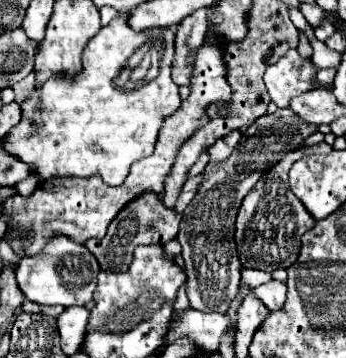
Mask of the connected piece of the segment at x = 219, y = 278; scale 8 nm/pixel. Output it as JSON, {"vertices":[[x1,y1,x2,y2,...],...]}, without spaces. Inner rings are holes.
{"vertices":[[277,109,273,115,267,113,253,123,253,127,247,133,257,135,243,139,229,159,219,163,213,161,205,167,203,183,199,185,195,199,181,213,181,229,177,235,183,247,183,259,187,269,189,307,205,313,227,311,241,281,241,261,237,257,233,241,237,209,245,193,253,189,261,173,271,169,281,159,283,153,299,149,303,141,315,131,317,127,297,117,297,113,291,113,289,109]]}

